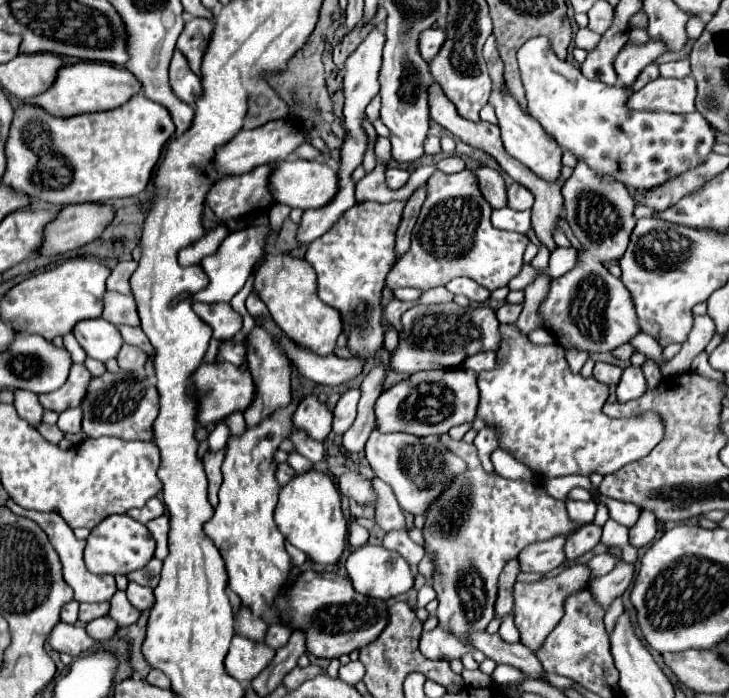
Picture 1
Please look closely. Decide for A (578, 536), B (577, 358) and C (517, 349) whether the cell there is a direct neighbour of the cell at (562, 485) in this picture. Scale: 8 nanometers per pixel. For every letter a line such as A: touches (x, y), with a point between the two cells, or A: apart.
A: apart
B: apart
C: touches (566, 475)

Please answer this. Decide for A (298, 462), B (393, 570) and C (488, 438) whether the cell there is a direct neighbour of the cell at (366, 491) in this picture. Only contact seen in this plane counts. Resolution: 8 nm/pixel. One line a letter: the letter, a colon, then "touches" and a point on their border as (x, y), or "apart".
A: apart
B: apart
C: apart

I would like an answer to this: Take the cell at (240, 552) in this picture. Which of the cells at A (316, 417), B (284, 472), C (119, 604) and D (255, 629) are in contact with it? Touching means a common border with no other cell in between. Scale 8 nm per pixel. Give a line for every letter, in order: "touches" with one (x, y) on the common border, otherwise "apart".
A: touches (294, 412)
B: touches (275, 476)
C: apart
D: touches (255, 616)

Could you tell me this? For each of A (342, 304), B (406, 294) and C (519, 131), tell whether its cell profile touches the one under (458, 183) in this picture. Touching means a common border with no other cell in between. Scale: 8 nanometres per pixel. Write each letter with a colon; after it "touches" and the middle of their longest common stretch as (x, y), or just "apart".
A: touches (389, 271)
B: touches (410, 287)
C: apart

